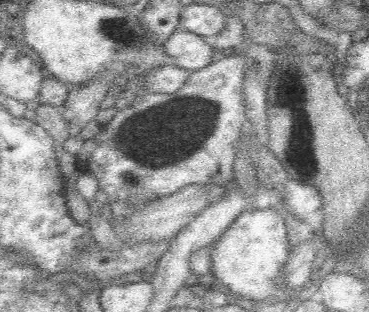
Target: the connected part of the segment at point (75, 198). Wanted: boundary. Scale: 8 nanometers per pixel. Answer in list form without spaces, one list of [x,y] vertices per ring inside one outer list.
[[[40,104],[38,108],[38,126],[42,126],[52,138],[54,138],[54,146],[56,146],[56,156],[60,160],[60,170],[62,170],[62,176],[66,180],[66,188],[72,186],[68,192],[66,192],[66,204],[68,204],[68,210],[70,210],[70,216],[78,222],[78,224],[88,224],[90,216],[94,214],[92,204],[88,204],[78,192],[76,192],[76,186],[74,182],[82,176],[78,164],[76,164],[76,156],[72,156],[70,152],[64,150],[64,142],[70,138],[70,128],[68,128],[68,122],[64,120],[64,108],[58,108],[58,106],[50,106],[50,104]]]

